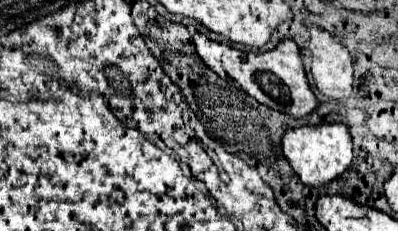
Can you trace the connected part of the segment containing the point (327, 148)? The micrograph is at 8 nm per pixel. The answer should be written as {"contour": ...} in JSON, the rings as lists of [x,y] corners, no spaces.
{"contour":[[[343,123],[299,127],[285,133],[283,153],[289,159],[291,167],[297,171],[299,179],[307,187],[319,187],[319,185],[331,183],[333,179],[337,179],[349,169],[353,161],[353,141],[351,141],[349,127]]]}

